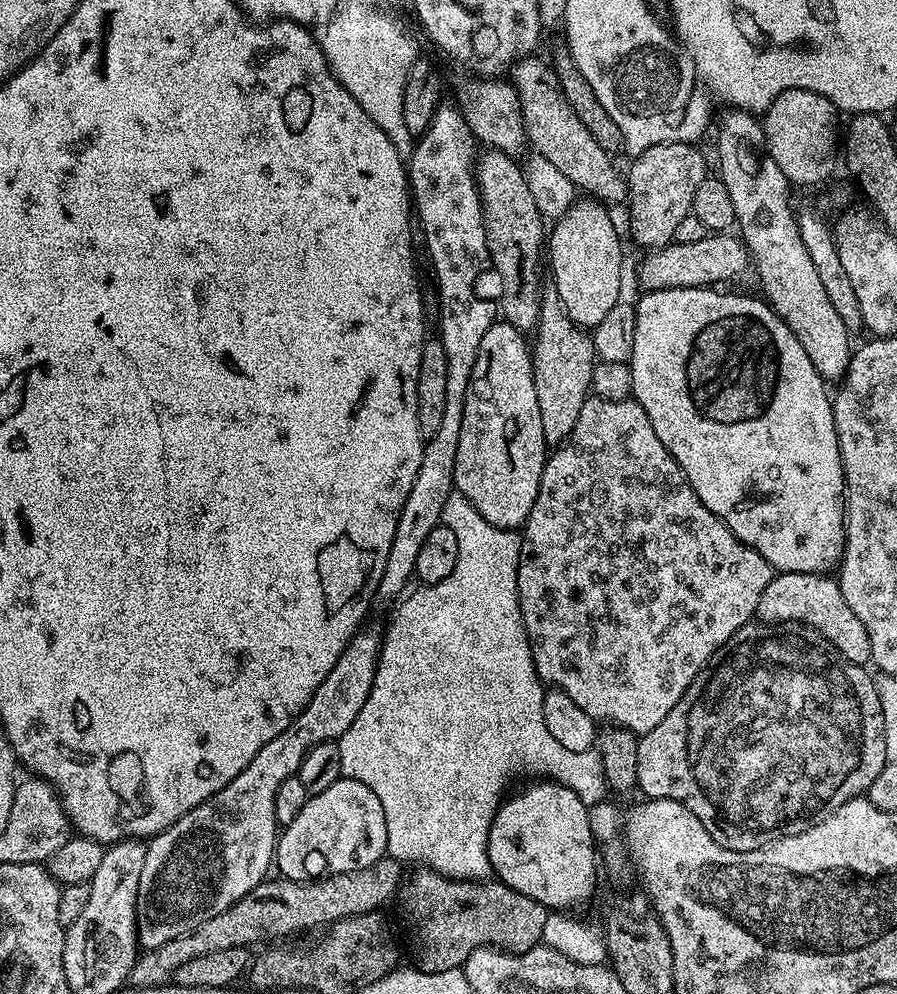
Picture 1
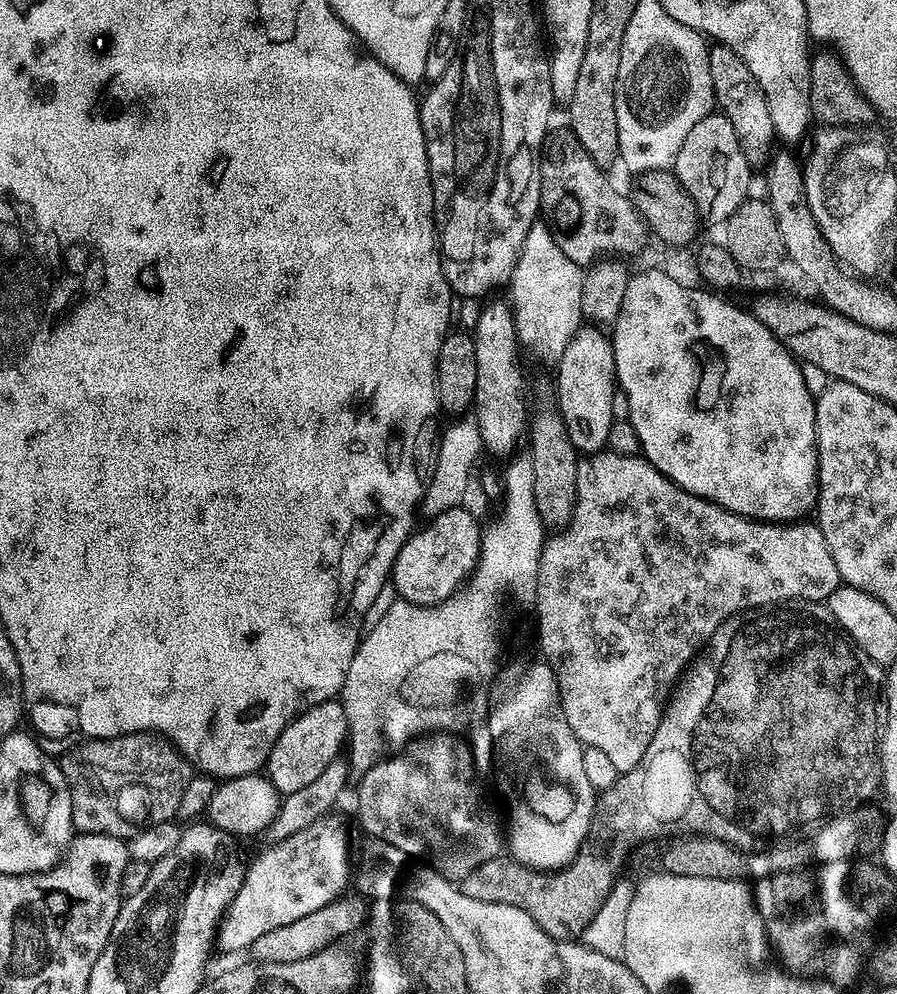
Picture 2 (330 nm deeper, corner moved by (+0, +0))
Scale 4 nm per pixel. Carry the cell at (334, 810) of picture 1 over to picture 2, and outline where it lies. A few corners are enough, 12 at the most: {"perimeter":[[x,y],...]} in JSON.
{"perimeter":[[331,819],[267,845],[244,869],[214,944],[262,934],[349,887]]}

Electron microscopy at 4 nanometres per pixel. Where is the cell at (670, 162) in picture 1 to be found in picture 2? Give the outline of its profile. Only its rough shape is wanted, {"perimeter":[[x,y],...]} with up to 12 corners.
{"perimeter":[[723,114],[691,128],[674,171],[701,221],[749,199],[754,168]]}

